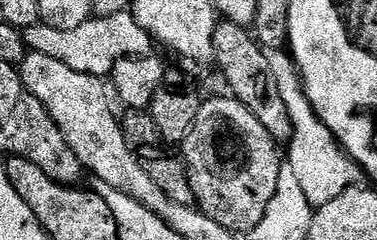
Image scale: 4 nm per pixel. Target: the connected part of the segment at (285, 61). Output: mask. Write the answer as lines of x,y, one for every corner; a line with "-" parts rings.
271,49
267,51
269,69
273,69
273,77
277,81
277,93
281,95
281,101
287,106
287,112
291,118
291,137
289,146
291,152
286,152
286,162
297,176
297,182
301,184
301,190
305,193
305,201
309,201
312,209
321,205
329,205
329,201
341,197
350,187
358,187
361,183
361,172
346,151
339,146
331,130
327,128
315,114
307,94
303,92
303,84
299,78
299,71
286,50

